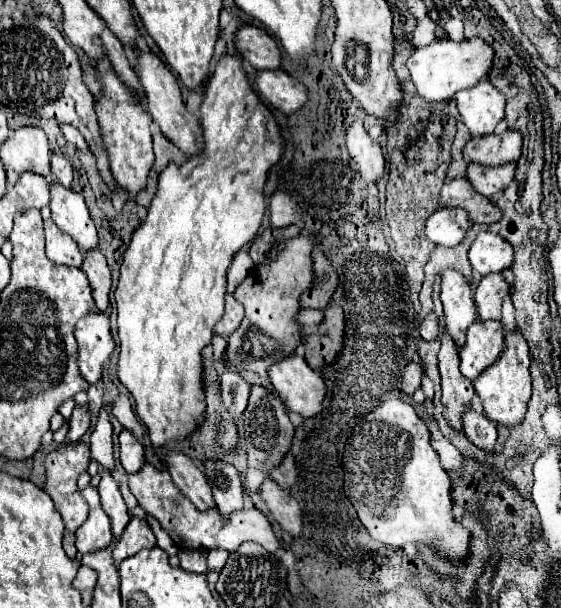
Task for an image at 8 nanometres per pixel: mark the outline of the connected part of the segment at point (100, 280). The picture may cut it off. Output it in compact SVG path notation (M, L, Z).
M98 248L88 250L84 254L82 270L86 272L86 276L90 280L96 308L102 308L106 312L106 308L110 304L110 298L108 298L108 294L110 294L110 268L106 264L104 254Z

